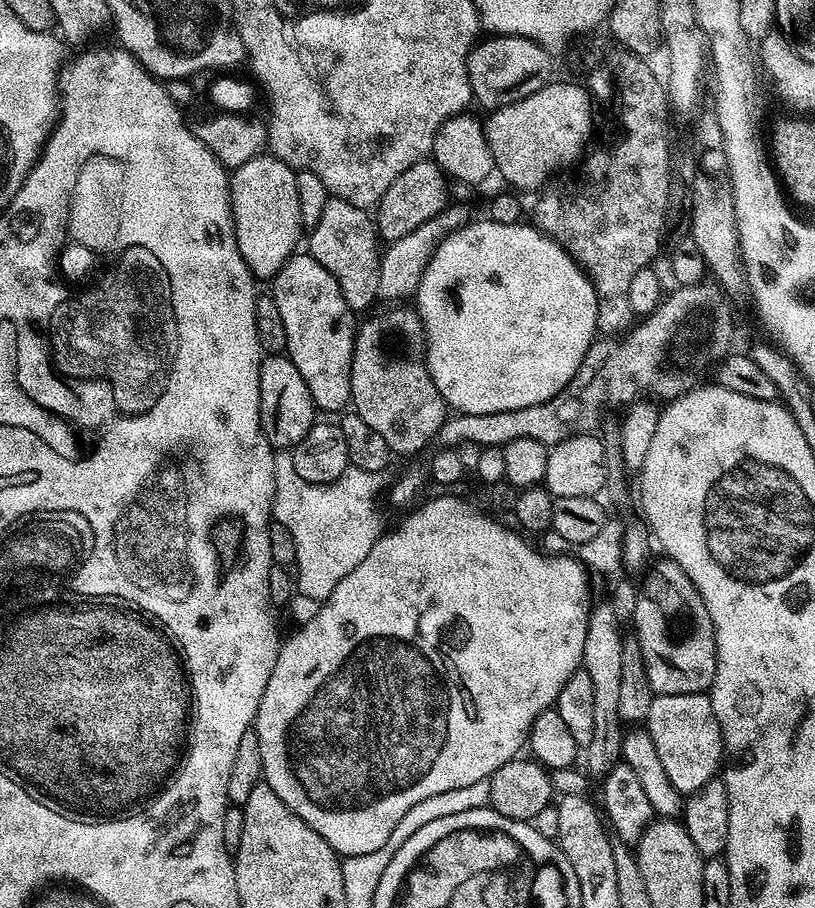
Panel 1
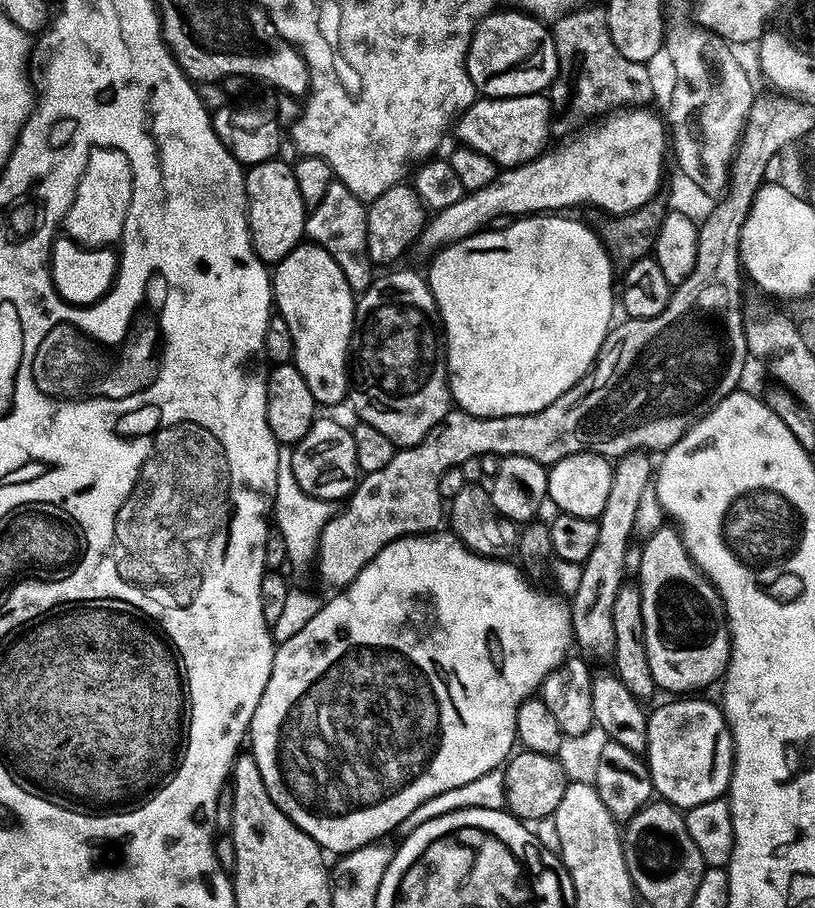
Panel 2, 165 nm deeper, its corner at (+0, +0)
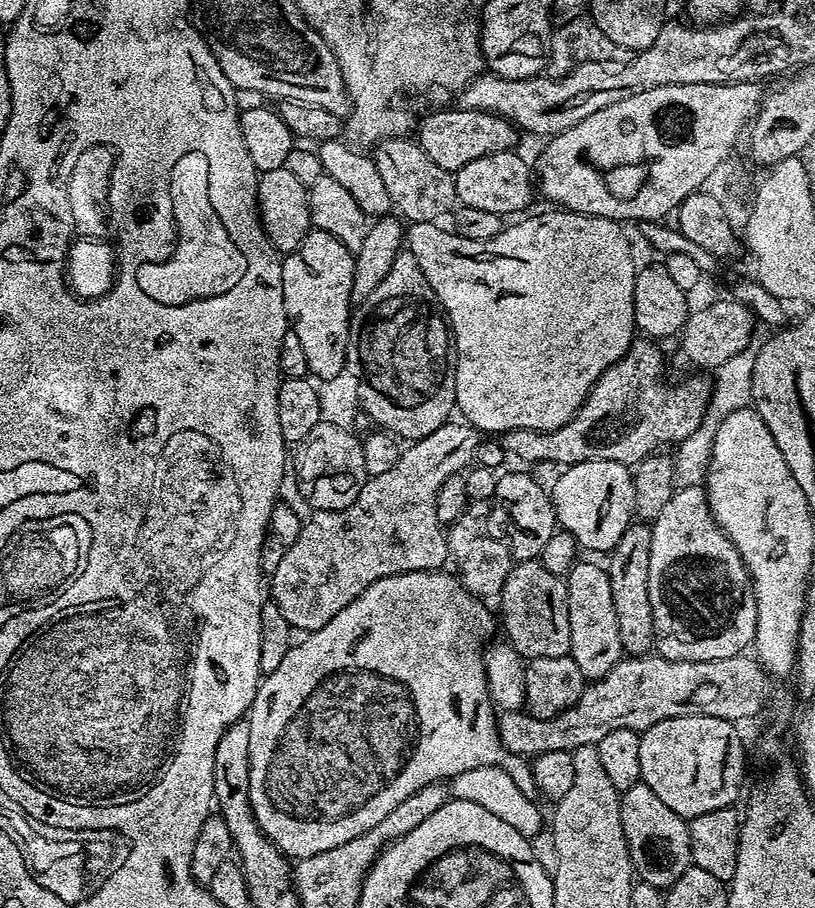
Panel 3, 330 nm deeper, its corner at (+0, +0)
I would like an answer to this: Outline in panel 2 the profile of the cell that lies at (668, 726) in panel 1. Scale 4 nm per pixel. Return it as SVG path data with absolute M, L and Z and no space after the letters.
M676 698L670 704L664 704L661 708L656 708L653 712L647 713L648 718L648 751L646 753L646 763L648 772L652 775L652 787L657 797L663 798L669 804L675 804L681 810L687 810L698 806L702 802L719 800L727 793L728 783L732 780L732 731L728 728L728 723L724 717L719 703L711 704L708 700L690 700L694 698Z

